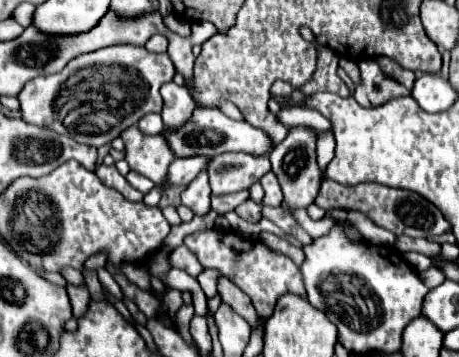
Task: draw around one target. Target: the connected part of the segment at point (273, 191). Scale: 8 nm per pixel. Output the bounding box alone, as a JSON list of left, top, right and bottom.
[261,171,283,207]

